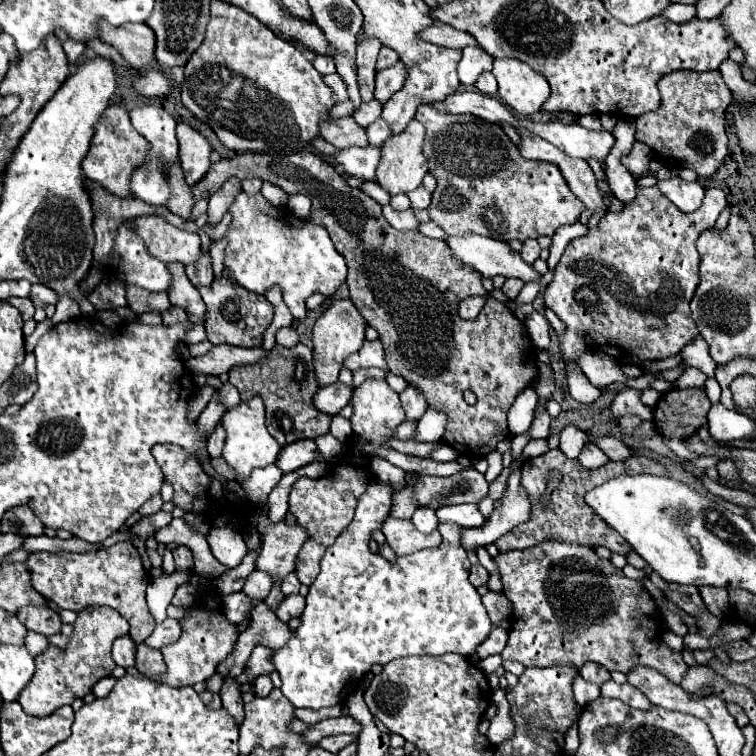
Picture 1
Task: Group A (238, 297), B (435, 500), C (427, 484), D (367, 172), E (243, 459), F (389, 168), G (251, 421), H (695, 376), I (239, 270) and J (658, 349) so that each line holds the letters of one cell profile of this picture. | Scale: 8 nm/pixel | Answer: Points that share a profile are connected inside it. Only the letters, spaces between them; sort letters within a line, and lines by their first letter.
A
B C
D
E G
F
H
I
J

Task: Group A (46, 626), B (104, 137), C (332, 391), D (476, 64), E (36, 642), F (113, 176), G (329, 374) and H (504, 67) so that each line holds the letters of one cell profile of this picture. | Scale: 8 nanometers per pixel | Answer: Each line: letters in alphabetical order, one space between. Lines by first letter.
A
B F
C
D
E
G
H

